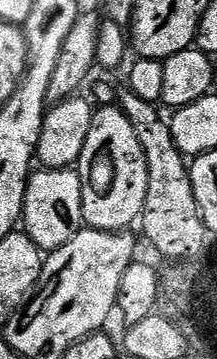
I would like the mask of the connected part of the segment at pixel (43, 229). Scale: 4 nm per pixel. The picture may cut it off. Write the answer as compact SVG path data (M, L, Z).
M69 167L32 170L31 179L25 189L21 227L44 253L61 249L61 245L69 245L69 241L73 241L73 237L77 237L77 233L85 227L81 177L78 170Z

